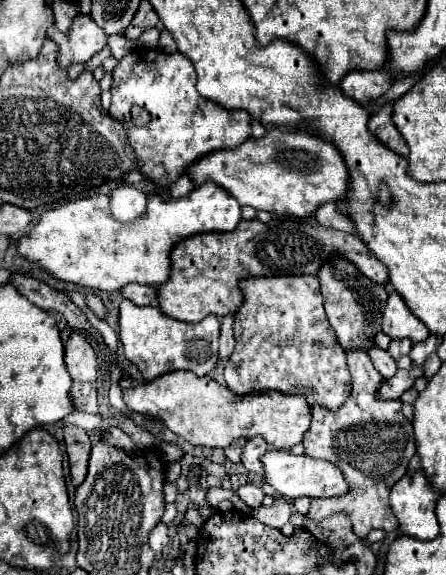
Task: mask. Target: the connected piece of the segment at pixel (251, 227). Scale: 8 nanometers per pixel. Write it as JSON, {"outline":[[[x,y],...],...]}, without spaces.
{"outline":[[[279,219],[271,223],[241,221],[237,229],[229,233],[199,233],[191,235],[171,249],[171,273],[169,279],[157,287],[159,309],[177,321],[199,323],[207,315],[233,315],[243,303],[243,293],[239,289],[239,279],[245,277],[269,277],[269,275],[315,275],[321,263],[331,255],[343,253],[351,257],[355,267],[367,275],[371,281],[387,285],[389,271],[387,267],[367,251],[369,247],[359,241],[359,237],[323,227],[317,219],[295,221]]]}

